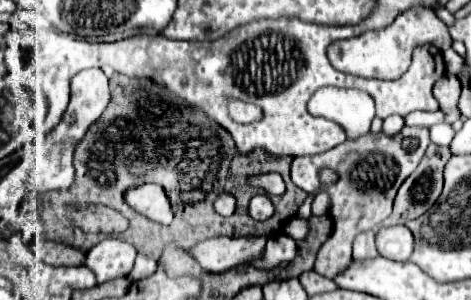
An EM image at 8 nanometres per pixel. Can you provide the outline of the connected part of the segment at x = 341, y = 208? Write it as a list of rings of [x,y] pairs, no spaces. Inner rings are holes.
[[[403,128],[403,132],[393,138],[383,134],[375,134],[375,136],[365,134],[357,140],[347,140],[325,154],[319,154],[325,158],[323,166],[333,168],[339,180],[331,188],[327,188],[331,196],[330,216],[335,224],[329,240],[325,240],[325,244],[317,252],[317,262],[313,268],[315,272],[327,278],[333,278],[351,262],[351,244],[355,234],[375,228],[383,218],[391,214],[393,198],[399,186],[411,172],[415,172],[427,146],[429,146],[427,128]],[[353,168],[355,168],[355,174],[351,174]],[[349,178],[355,182],[351,188],[345,186]],[[375,204],[377,204],[377,212],[375,212]]]

